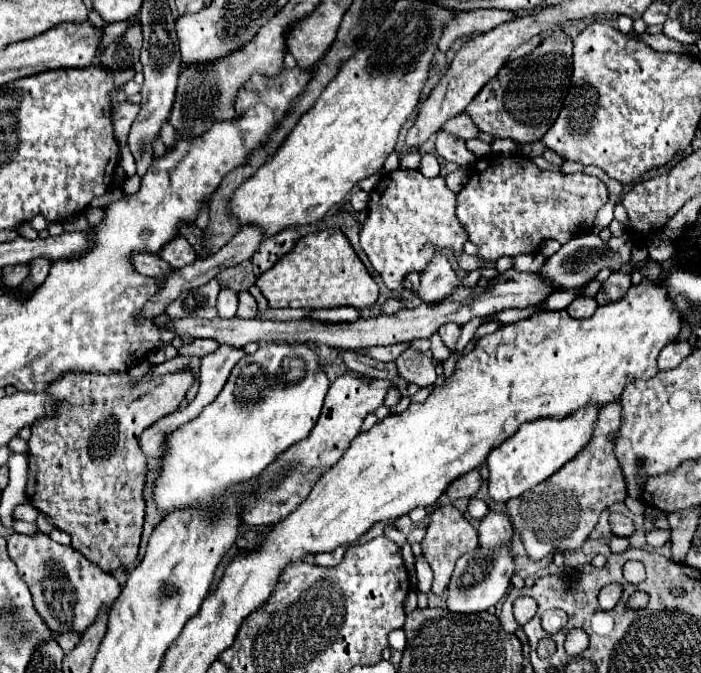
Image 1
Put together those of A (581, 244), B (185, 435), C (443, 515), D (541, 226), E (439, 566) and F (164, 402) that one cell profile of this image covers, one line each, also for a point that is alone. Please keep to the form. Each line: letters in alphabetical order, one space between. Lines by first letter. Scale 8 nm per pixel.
A
B
C E
D
F

